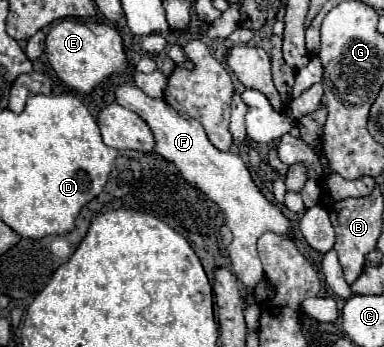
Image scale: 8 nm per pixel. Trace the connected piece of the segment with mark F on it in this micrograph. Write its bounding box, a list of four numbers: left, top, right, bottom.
[115,84,295,288]

